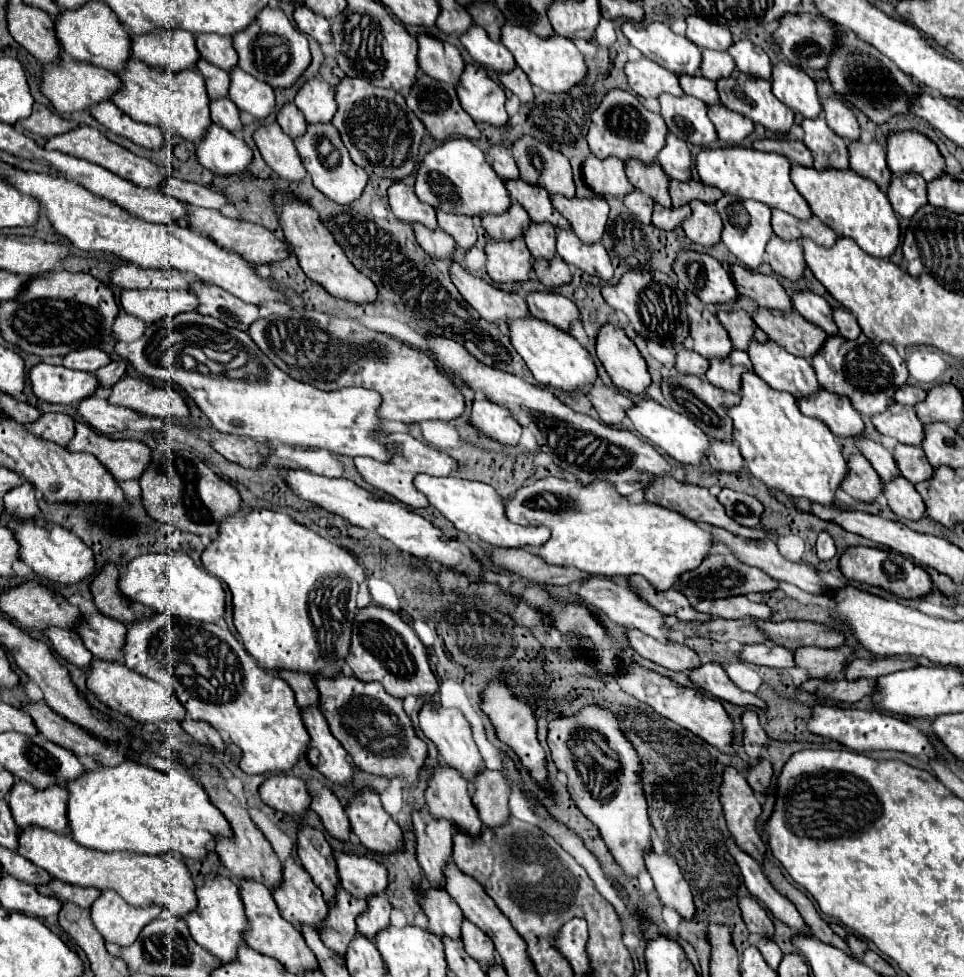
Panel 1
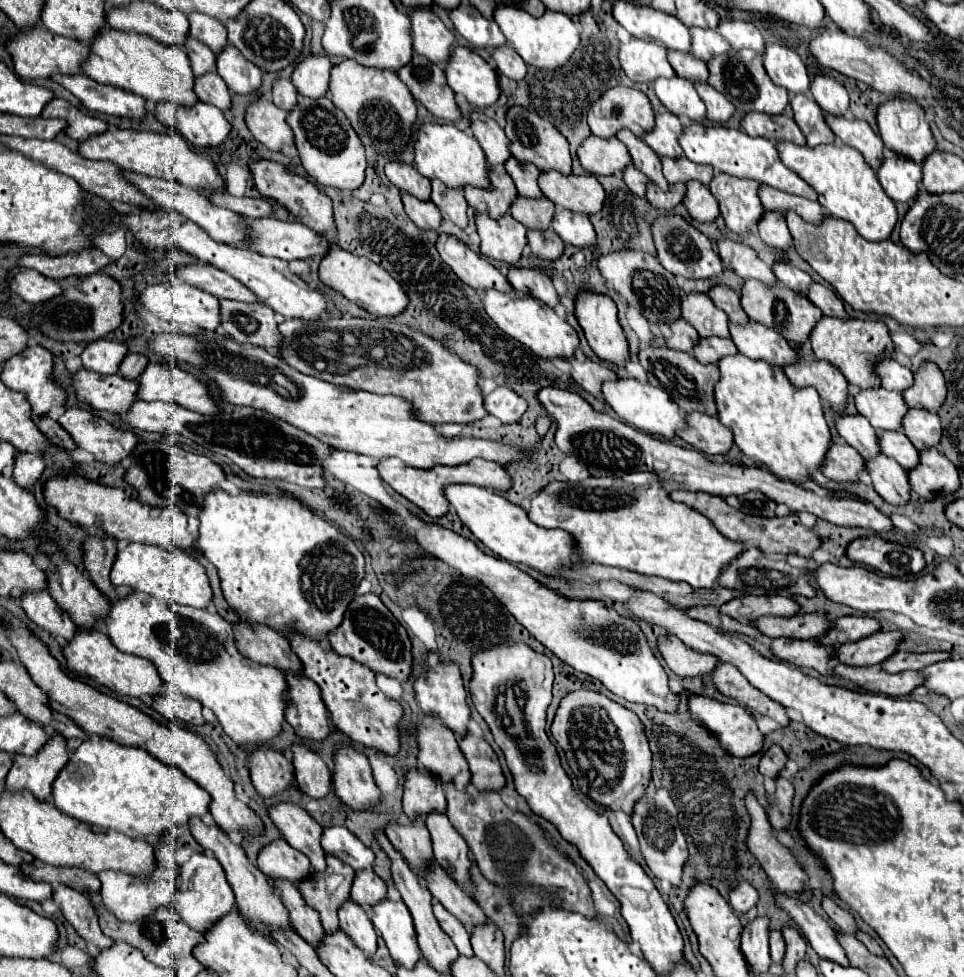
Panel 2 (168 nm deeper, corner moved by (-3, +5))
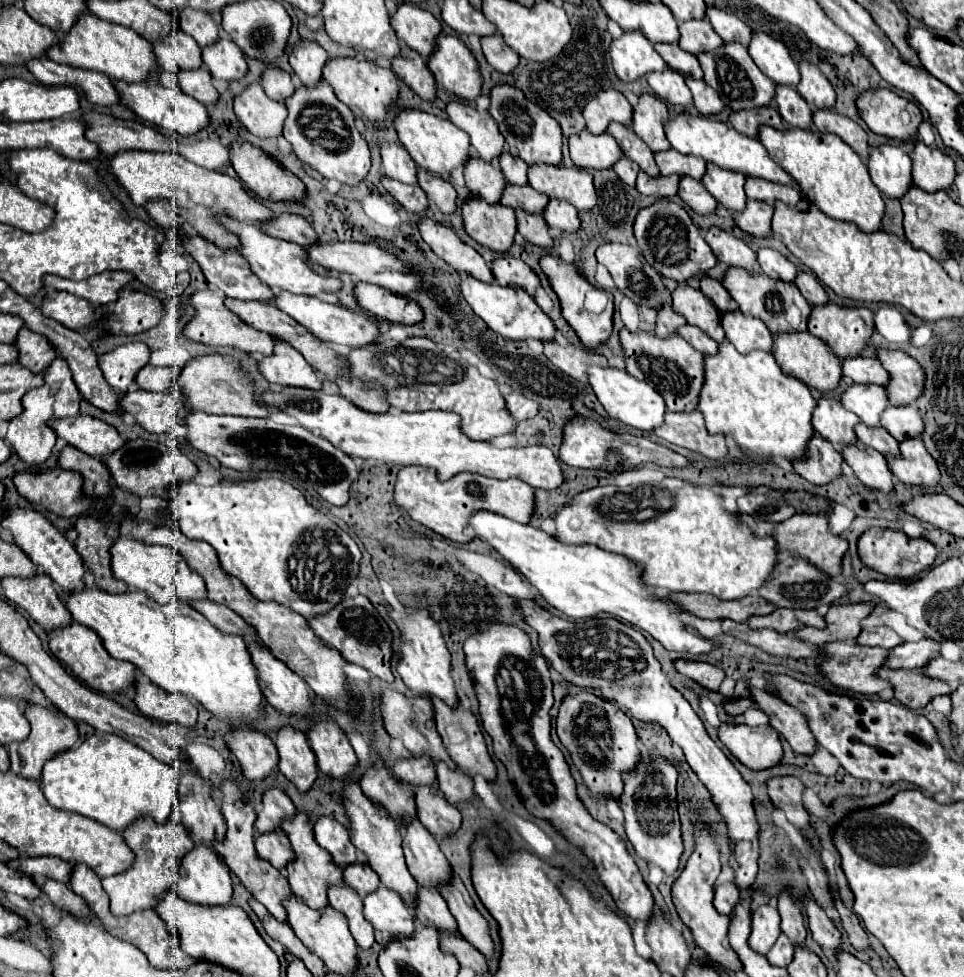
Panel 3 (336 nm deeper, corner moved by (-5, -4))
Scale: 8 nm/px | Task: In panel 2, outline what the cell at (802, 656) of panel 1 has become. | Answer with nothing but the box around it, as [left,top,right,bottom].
[837,631,903,667]

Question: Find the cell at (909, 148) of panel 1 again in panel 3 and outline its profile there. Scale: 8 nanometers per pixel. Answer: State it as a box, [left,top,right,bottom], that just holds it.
[857,90,923,142]

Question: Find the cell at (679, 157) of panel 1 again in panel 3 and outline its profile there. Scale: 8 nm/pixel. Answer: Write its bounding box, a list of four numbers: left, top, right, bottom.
[633,94,671,152]

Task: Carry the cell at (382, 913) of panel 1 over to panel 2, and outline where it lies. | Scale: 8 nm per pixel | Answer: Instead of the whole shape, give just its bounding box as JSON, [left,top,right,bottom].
[351,869,387,909]

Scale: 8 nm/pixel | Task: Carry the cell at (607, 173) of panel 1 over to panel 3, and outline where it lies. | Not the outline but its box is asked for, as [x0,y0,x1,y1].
[569,130,623,170]

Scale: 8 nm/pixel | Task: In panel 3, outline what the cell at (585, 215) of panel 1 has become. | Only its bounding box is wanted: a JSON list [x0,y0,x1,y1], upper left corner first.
[529,164,597,210]

